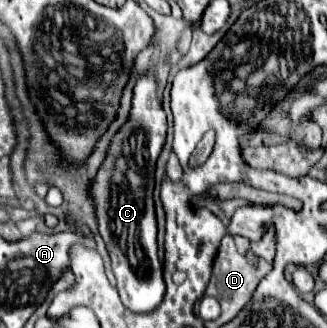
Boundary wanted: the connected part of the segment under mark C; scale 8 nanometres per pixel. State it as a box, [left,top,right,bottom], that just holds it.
[93,74,167,312]

